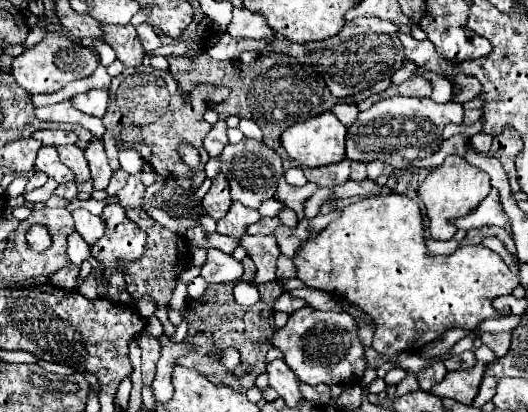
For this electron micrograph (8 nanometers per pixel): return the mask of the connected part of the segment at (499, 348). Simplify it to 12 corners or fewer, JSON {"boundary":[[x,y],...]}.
{"boundary":[[487,332],[481,342],[497,356],[505,356],[509,350],[511,332]]}

